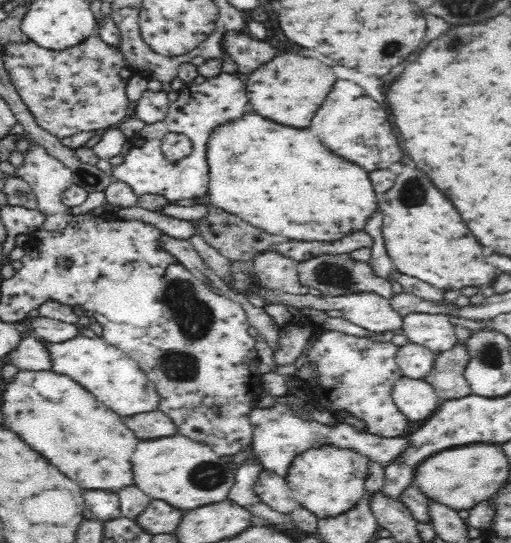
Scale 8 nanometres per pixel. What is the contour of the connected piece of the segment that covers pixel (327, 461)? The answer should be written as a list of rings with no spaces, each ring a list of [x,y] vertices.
[[[314,448],[294,459],[286,480],[294,492],[294,498],[318,520],[326,520],[350,512],[364,498],[366,461],[367,458],[349,450]]]

